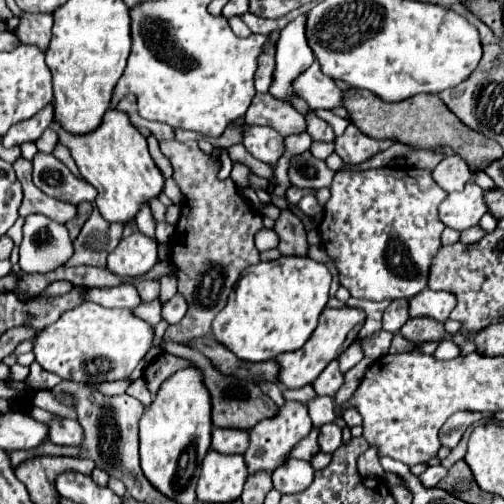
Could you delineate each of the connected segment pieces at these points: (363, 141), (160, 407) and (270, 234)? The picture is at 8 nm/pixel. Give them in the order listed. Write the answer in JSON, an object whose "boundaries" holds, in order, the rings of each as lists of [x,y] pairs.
{"boundaries":[[[[349,125],[341,137],[335,139],[335,153],[345,161],[345,163],[363,163],[365,159],[373,157],[375,153],[381,153],[395,145],[395,139],[385,139],[385,141],[375,141],[361,133],[355,125]]],[[[189,365],[173,373],[155,393],[153,403],[139,421],[139,453],[145,477],[165,495],[179,503],[195,503],[195,487],[201,473],[201,461],[211,447],[211,397],[203,381],[203,371]]],[[[263,227],[263,229],[255,235],[255,245],[257,245],[259,251],[273,249],[273,247],[277,247],[277,243],[279,243],[279,237],[277,237],[277,233],[275,233],[273,229]]]]}

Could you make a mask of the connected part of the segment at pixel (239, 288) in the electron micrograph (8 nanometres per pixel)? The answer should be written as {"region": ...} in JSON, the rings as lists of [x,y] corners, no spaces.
{"region":[[[285,257],[261,261],[245,269],[225,309],[213,321],[213,335],[243,361],[269,361],[279,353],[305,345],[327,305],[331,271],[311,257]]]}

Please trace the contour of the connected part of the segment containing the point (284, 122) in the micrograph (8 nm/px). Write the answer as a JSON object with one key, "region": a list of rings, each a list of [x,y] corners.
{"region":[[[257,93],[245,113],[247,125],[269,125],[279,135],[287,137],[305,129],[305,119],[287,101],[273,99],[269,93]]]}

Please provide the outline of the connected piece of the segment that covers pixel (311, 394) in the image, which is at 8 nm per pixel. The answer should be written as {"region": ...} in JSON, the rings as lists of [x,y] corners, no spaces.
{"region":[[[311,384],[306,385],[300,389],[290,390],[285,389],[283,390],[283,397],[286,401],[301,401],[303,403],[307,402],[310,399],[313,399],[317,396],[313,386]]]}

